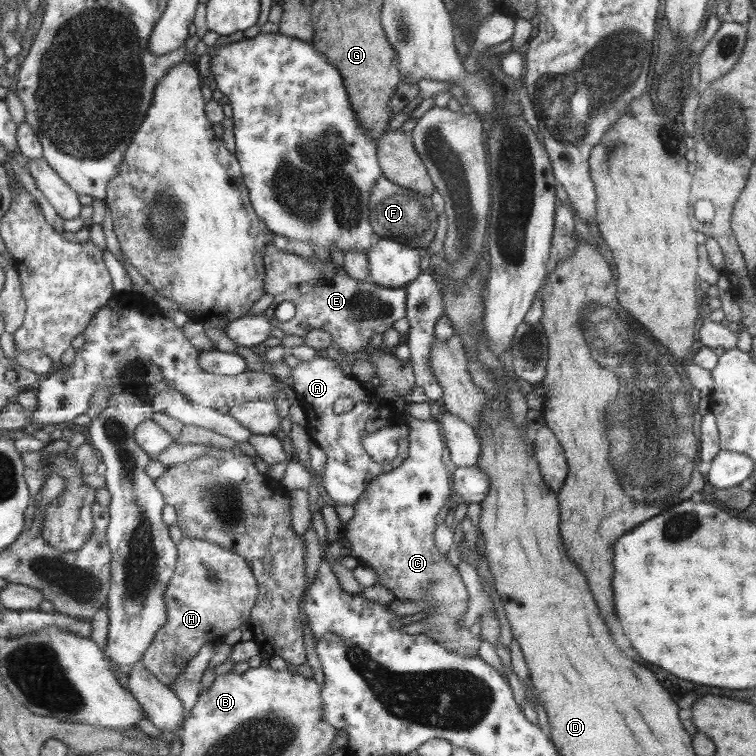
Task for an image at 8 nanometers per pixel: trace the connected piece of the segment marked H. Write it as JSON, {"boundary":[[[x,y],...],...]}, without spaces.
{"boundary":[[[184,537],[178,543],[178,564],[175,568],[175,576],[170,580],[167,596],[165,596],[165,601],[168,602],[169,621],[157,633],[153,644],[141,657],[141,663],[160,682],[170,686],[183,672],[178,665],[175,665],[177,660],[189,662],[200,652],[204,644],[222,642],[226,634],[247,622],[258,600],[259,583],[248,561],[242,555],[215,542]]]}

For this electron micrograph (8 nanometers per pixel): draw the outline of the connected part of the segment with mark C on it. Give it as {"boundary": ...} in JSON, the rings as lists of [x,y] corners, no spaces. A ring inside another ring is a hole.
{"boundary":[[[412,418],[406,423],[411,430],[409,456],[397,469],[381,474],[367,484],[363,496],[353,506],[355,513],[345,525],[344,536],[350,541],[351,556],[356,558],[359,564],[373,570],[378,576],[376,583],[388,588],[396,599],[401,601],[423,600],[431,604],[427,608],[428,615],[421,620],[427,626],[425,632],[422,633],[452,653],[476,657],[479,654],[482,639],[459,623],[459,620],[466,614],[470,602],[467,586],[458,569],[450,564],[448,558],[445,559],[445,556],[436,548],[434,540],[434,530],[437,528],[436,516],[440,514],[442,506],[446,504],[450,496],[450,474],[442,462],[444,442],[438,432],[438,421]]]}

